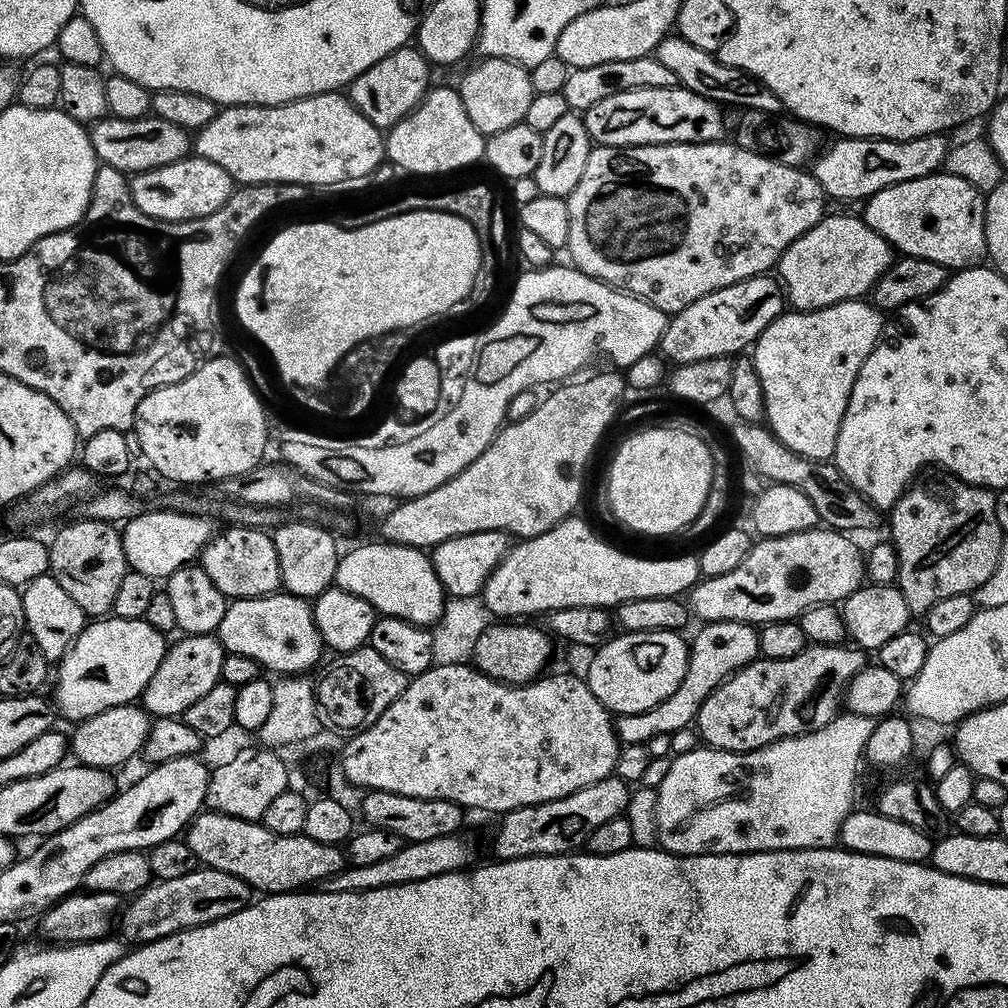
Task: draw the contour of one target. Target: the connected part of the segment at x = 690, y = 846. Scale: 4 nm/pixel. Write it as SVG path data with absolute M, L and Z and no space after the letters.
M842 712L820 727L806 734L782 738L760 749L749 752L723 752L721 749L699 746L690 753L671 757L668 769L660 780L660 789L656 792L656 836L659 847L666 852L675 852L677 856L709 856L710 854L730 854L735 852L771 852L774 849L812 849L833 847L840 835L841 823L853 811L854 780L858 772L858 764L862 762L865 744L874 730L876 720L866 715Z

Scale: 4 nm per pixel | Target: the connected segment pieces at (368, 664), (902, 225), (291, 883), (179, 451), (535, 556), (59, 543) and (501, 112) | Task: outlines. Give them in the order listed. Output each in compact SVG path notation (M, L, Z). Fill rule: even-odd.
M371 646L332 659L336 660L330 661L320 680L315 681L316 710L321 725L339 734L355 734L378 722L378 718L386 714L386 706L406 690L410 679L405 672L398 670L398 666L390 666L390 662Z
M941 170L878 190L863 205L862 218L897 253L926 258L949 270L974 268L988 251L984 201L985 197L970 182Z
M204 810L201 816L196 816L193 820L191 817L186 828L186 841L203 867L234 874L234 878L242 878L242 882L246 882L249 888L260 894L299 892L309 886L319 885L322 880L329 880L346 867L346 852L343 847L326 842L314 842L314 838L303 834L274 834L274 830L266 830L262 822L234 818L230 814L211 810Z
M225 355L226 356L216 356L213 358L213 360L206 361L205 364L201 366L201 368L194 369L193 372L185 378L185 380L180 380L177 382L177 384L168 384L165 386L165 388L163 388L163 386L157 386L149 390L149 392L147 392L146 395L144 395L144 397L142 398L142 402L139 404L139 406L136 407L136 422L134 425L134 433L136 432L137 441L135 440L135 443L138 445L138 448L138 443L140 443L140 448L142 451L144 451L145 458L153 464L153 466L151 465L151 467L154 469L155 475L160 478L163 478L163 476L165 476L166 479L173 480L173 482L176 483L176 486L192 486L188 484L204 484L207 482L207 480L212 480L211 482L219 482L221 480L225 480L226 478L230 478L231 476L246 474L246 470L254 470L265 459L264 451L266 451L268 448L268 420L266 417L264 417L264 408L262 405L260 405L260 400L258 397L256 397L256 392L254 389L252 389L251 382L248 381L247 375L249 375L249 373L242 367L241 361L239 359L236 359L238 361L231 360L231 355Z
M576 519L561 520L550 530L509 547L484 583L482 597L493 617L536 618L532 616L539 617L566 606L611 609L638 598L680 598L701 579L700 561L695 555L668 556L665 560L631 556L595 536L586 521Z
M76 518L48 544L50 575L74 602L78 602L78 606L82 606L85 617L104 618L111 613L118 586L130 570L120 534L121 529L115 524Z
M484 58L479 61L458 84L462 98L462 106L466 106L466 114L470 114L470 122L485 137L498 134L498 130L506 130L509 126L521 123L533 98L532 83L528 77L529 69L523 64L515 64L512 60L494 60Z

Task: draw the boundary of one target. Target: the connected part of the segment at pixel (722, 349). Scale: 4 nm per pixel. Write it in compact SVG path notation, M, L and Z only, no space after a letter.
M775 275L752 276L732 283L722 290L703 295L670 319L658 348L661 355L675 365L710 359L731 357L751 347L779 316L786 311L786 292Z

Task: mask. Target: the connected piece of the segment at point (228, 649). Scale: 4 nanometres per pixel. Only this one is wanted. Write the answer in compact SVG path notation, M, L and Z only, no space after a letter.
M283 590L271 592L268 596L233 599L226 614L222 614L222 622L216 627L215 635L219 636L220 645L223 646L225 653L253 659L261 669L269 668L270 671L276 672L274 674L285 676L311 673L311 668L320 660L320 652L325 651L324 642L318 634L318 626L314 622L312 604L305 597L291 596L289 592Z

